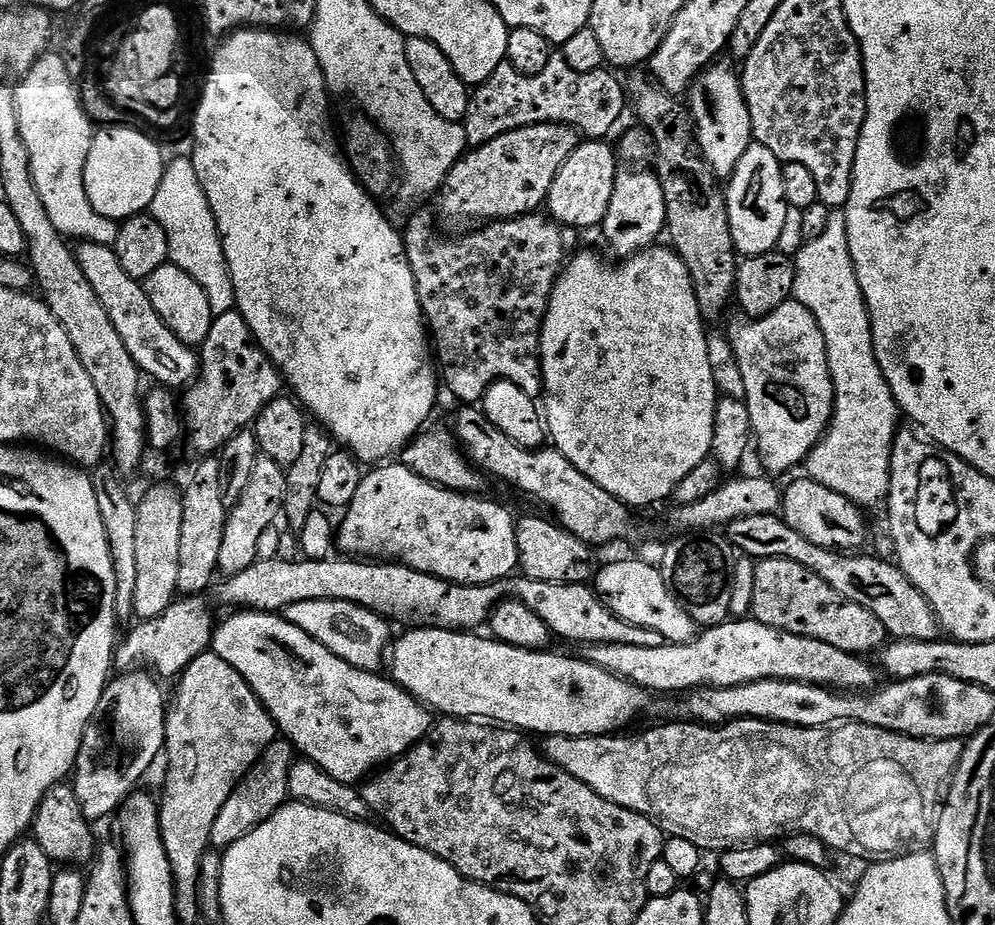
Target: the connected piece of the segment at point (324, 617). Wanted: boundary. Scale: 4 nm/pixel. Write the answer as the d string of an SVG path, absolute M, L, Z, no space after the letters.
M311 600L294 602L294 606L285 608L282 615L294 626L298 626L298 630L306 630L310 638L322 642L326 650L350 662L350 666L374 673L379 673L383 664L385 667L386 657L394 640L391 628L393 625L372 609L341 600Z

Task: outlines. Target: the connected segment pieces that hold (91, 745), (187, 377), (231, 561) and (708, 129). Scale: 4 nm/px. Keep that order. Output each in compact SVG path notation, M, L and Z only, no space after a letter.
M148 670L126 672L117 677L117 680L116 677L109 679L108 685L104 687L102 698L82 734L82 746L78 750L74 775L70 780L72 788L78 794L78 806L82 806L82 814L90 822L104 820L111 812L119 813L128 797L137 791L136 783L151 770L152 763L159 756L161 759L166 748L169 701L166 696L164 700L164 692L160 689L161 681Z
M84 242L79 245L76 261L82 266L82 274L86 274L86 282L94 286L94 294L98 294L98 302L102 302L106 314L110 314L110 322L114 322L114 330L122 337L122 342L130 350L130 356L138 365L141 373L148 376L157 385L168 390L187 389L196 383L201 371L199 355L193 345L184 344L166 326L166 322L154 310L154 302L146 294L143 283L130 274L122 262L118 262L118 254L111 243Z
M262 454L256 457L254 474L250 478L250 486L246 486L246 494L238 500L228 513L228 521L222 534L222 551L218 553L218 569L225 577L238 574L258 559L258 542L266 534L268 528L277 523L280 511L284 508L284 499L288 496L289 473L274 458L266 458Z
M709 67L700 73L690 89L692 104L690 111L696 121L696 140L700 143L700 153L704 161L712 167L718 178L731 178L742 154L754 143L750 126L750 110L746 106L740 76L728 68Z

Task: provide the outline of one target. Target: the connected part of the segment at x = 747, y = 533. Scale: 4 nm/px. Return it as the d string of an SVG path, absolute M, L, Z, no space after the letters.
M776 514L743 516L733 520L731 524L727 525L726 535L737 553L743 554L753 561L789 560L798 562L798 566L806 566L806 570L810 570L810 574L818 574L818 578L822 578L822 582L826 582L826 586L838 590L838 594L842 594L842 598L855 604L861 604L866 610L870 610L870 614L874 614L874 618L878 618L878 622L882 622L889 637L898 640L935 640L941 635L942 629L936 620L934 610L926 602L924 595L912 585L910 578L906 578L906 574L899 564L891 559L888 559L889 561L879 560L876 556L860 556L864 554L849 554L838 552L835 548L814 546L814 542L810 542L810 538L802 538L802 534L798 534L798 530L794 530Z

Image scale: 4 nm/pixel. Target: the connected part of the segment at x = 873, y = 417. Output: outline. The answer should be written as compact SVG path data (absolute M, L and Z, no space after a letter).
M830 211L830 222L826 222L826 231L818 238L801 243L800 253L795 253L794 290L795 303L806 306L818 322L826 342L828 369L834 386L834 406L832 422L827 432L821 436L816 448L808 455L806 461L807 475L817 480L822 486L842 494L848 501L861 509L868 510L871 504L883 505L888 498L890 486L890 458L892 457L892 439L896 436L898 409L892 397L890 386L878 366L872 341L872 323L868 307L858 286L858 274L850 258L850 242L846 230L846 211Z

